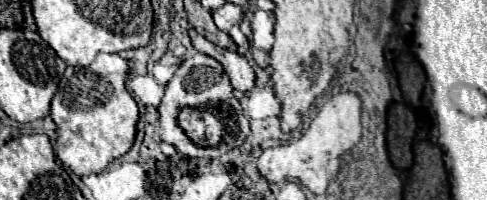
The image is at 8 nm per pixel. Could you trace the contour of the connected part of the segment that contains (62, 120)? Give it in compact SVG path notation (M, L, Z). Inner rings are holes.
M98 54L92 62L92 72L68 66L58 84L50 108L50 116L58 126L56 156L80 178L102 172L134 144L138 106L124 86L126 76L128 62L124 58L118 54Z

